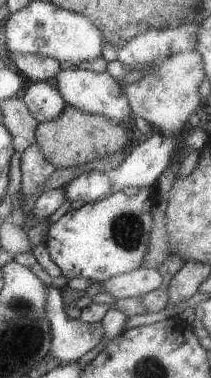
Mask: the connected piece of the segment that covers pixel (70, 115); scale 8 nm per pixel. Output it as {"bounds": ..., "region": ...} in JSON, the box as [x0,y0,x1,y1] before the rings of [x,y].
{"bounds":[34,105,130,168],"region":[[[65,105],[63,112],[55,120],[38,124],[34,132],[34,144],[40,148],[47,162],[56,168],[67,168],[121,150],[128,146],[129,136],[130,132],[123,127],[123,124],[119,124],[119,121],[103,115],[85,113],[78,108]]]}

